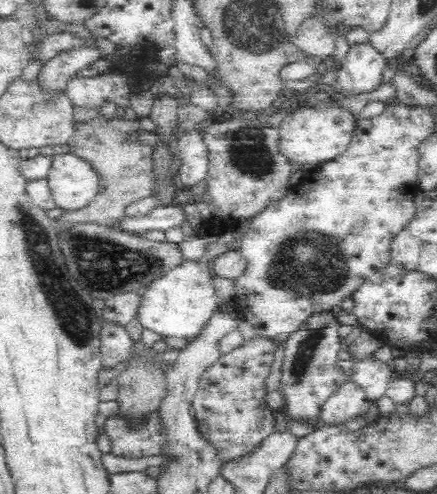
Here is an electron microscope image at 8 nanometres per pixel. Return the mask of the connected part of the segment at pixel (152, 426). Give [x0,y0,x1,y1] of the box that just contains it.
[102,412,162,459]

